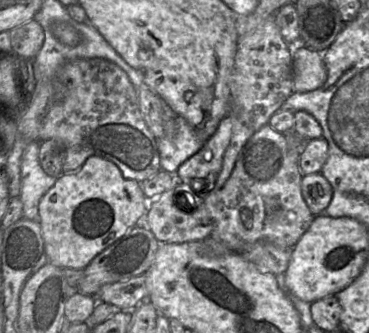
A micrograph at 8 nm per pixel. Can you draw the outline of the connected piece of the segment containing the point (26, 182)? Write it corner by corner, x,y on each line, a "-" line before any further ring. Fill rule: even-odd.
30,142
22,154
20,192
20,199
23,204
22,217
38,222
38,205
40,199
58,180
58,177
47,175
40,165
40,142

